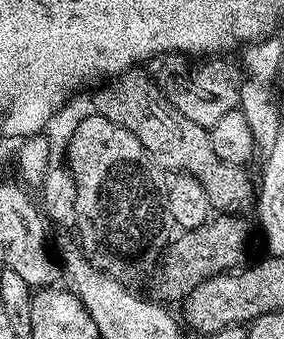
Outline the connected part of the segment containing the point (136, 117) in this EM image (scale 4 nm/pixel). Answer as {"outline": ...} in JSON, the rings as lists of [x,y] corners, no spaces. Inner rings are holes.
{"outline":[[[133,65],[107,85],[97,86],[91,93],[71,96],[52,114],[52,123],[75,125],[91,115],[106,117],[116,125],[122,125],[122,129],[130,129],[130,133],[142,141],[146,153],[150,153],[153,161],[165,172],[193,175],[202,189],[206,189],[206,197],[210,197],[217,212],[244,213],[247,207],[249,210],[254,203],[253,176],[251,179],[243,166],[222,161],[222,157],[214,153],[209,128],[194,125],[190,117],[182,117],[182,113],[170,105],[159,82],[140,70],[144,69]]]}

